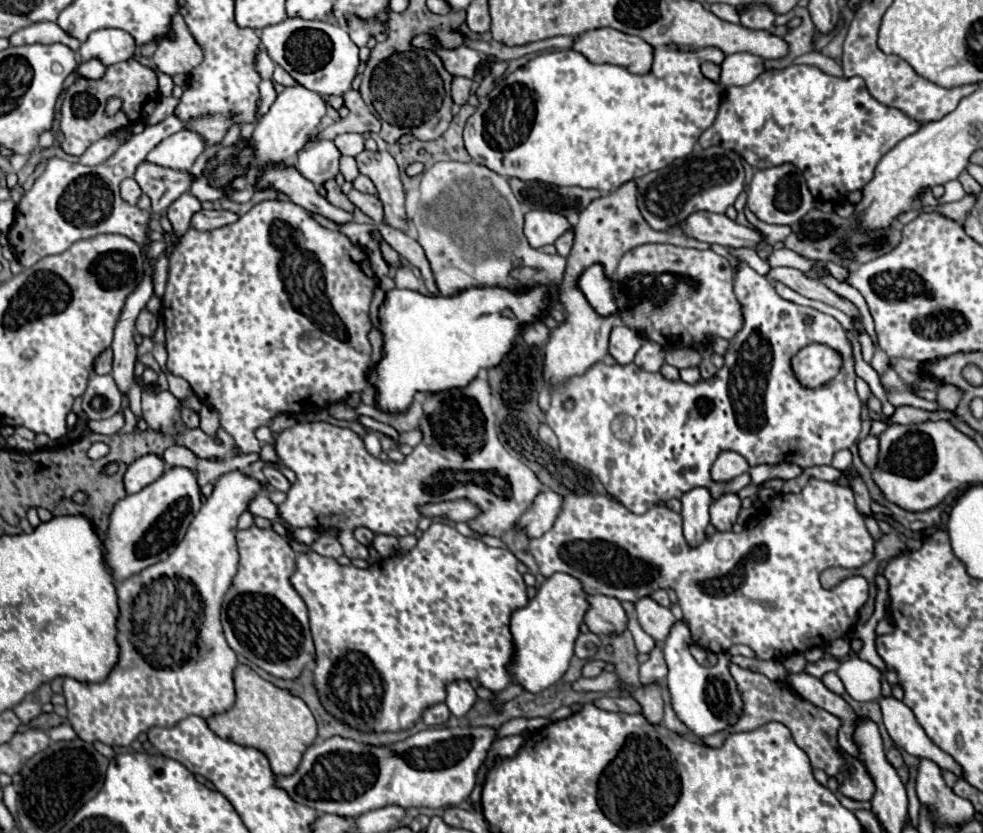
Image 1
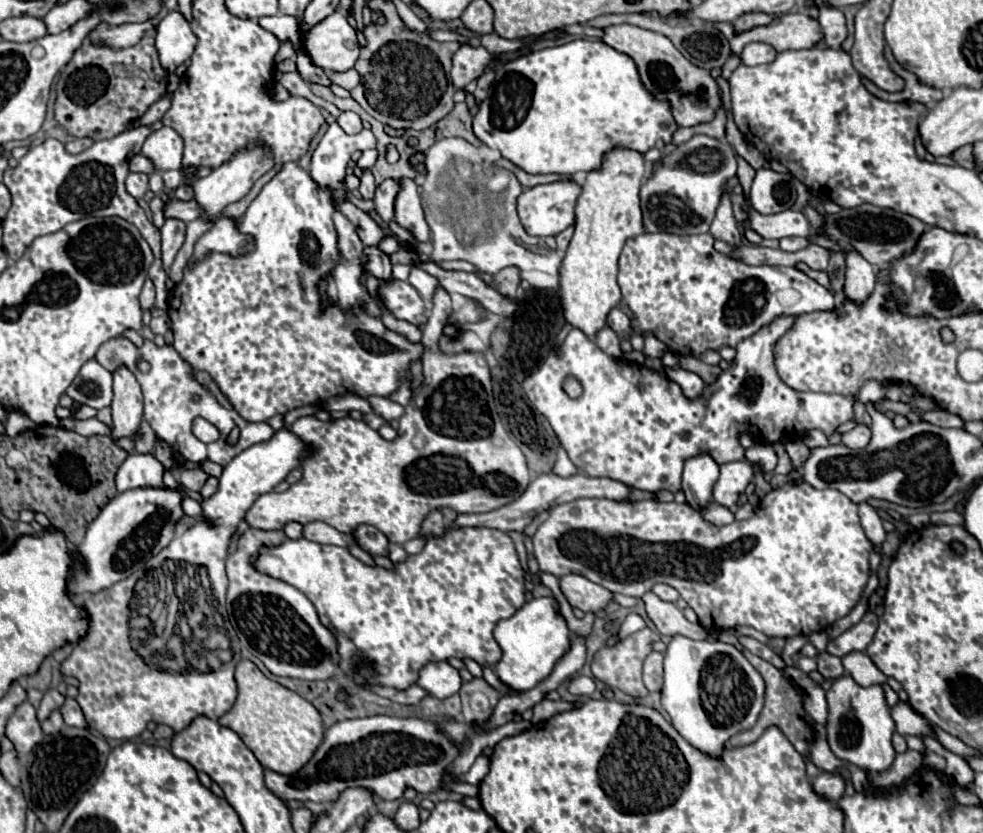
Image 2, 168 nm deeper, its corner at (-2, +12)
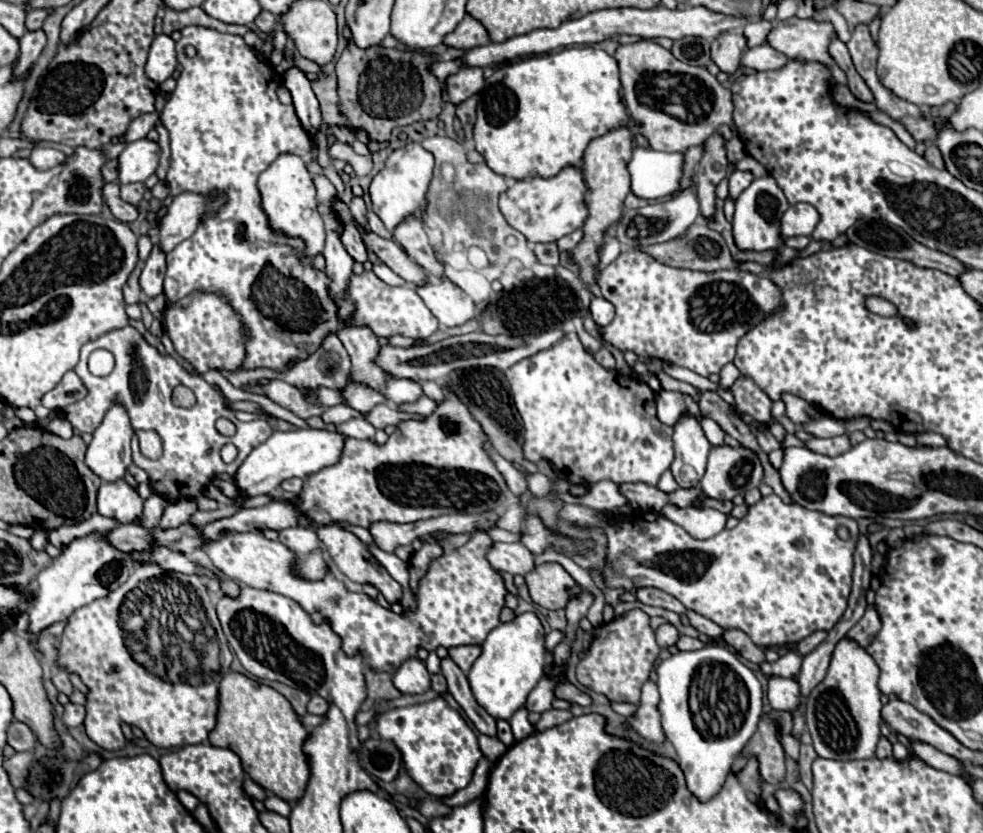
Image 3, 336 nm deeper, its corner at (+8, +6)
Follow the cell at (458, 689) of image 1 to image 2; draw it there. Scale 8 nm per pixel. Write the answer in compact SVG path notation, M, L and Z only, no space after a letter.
M431 662L421 670L417 684L435 698L449 698L461 690L463 680L449 662Z

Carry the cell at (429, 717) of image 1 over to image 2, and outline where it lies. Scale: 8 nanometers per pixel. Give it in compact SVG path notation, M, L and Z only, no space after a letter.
M413 684L409 690L403 690L403 692L397 692L393 688L371 688L371 690L383 698L399 702L399 704L419 704L423 698L429 696L429 692L423 692L423 688L419 688L419 684Z

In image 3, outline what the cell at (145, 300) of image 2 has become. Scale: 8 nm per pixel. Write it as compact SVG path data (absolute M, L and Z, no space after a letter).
M141 264L131 272L127 284L123 286L123 296L125 296L125 302L127 304L137 304L139 302L139 294L141 294L141 288L139 288L139 272L141 272Z

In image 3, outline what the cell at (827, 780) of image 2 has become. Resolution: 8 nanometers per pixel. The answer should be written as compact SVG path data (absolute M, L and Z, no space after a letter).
M779 788L779 790L773 792L773 796L779 802L781 810L785 814L789 814L789 816L797 816L803 810L803 800L801 800L801 796L795 790L783 790L783 788Z

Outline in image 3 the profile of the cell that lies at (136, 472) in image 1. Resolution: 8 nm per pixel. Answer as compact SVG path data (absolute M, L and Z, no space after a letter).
M103 482L97 496L97 512L101 516L113 518L117 524L133 524L141 516L143 500L139 494L125 482Z

